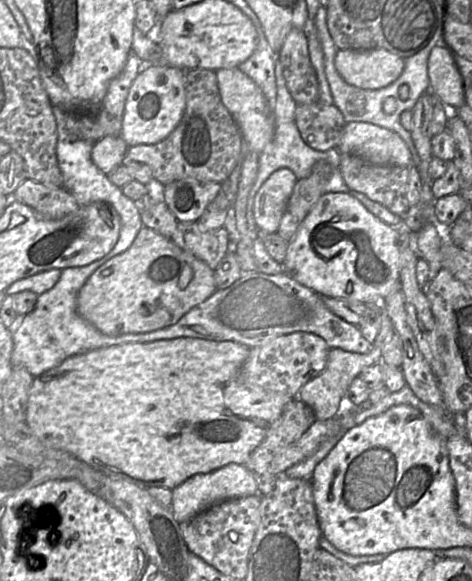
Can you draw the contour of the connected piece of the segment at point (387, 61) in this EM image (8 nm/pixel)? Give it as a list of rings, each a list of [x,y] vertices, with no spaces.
[[[384,48],[339,49],[334,64],[345,82],[364,90],[381,89],[392,84],[405,67],[402,57]]]

